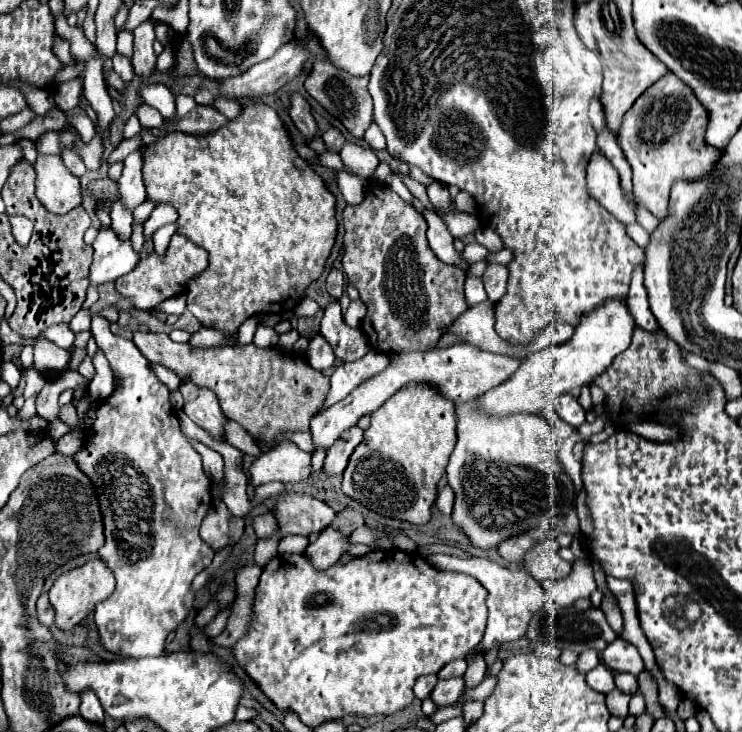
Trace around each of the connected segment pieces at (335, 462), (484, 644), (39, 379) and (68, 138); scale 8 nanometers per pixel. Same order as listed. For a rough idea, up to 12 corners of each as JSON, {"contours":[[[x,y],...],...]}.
{"contours":[[[352,426],[332,444],[324,458],[324,472],[344,472],[350,454],[364,432]],[[428,556],[488,590],[488,626],[466,656],[524,638],[550,594],[522,564]],[[19,357],[12,362],[25,373],[23,396],[40,392],[46,378],[34,367],[24,368]],[[64,128],[62,160],[74,176],[82,176],[86,166],[72,150],[74,134]]]}

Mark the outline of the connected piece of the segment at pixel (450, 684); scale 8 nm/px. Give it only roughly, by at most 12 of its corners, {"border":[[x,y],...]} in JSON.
{"border":[[464,678],[438,680],[430,698],[450,706],[464,692]]}

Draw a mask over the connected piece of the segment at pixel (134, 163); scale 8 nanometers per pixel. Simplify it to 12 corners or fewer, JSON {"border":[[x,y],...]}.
{"border":[[140,152],[124,160],[120,202],[134,210],[146,200]]}

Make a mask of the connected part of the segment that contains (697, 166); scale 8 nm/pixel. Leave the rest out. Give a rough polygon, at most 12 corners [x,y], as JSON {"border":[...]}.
{"border":[[672,72],[624,114],[616,140],[636,204],[668,214],[676,180],[722,150],[708,110]]}

